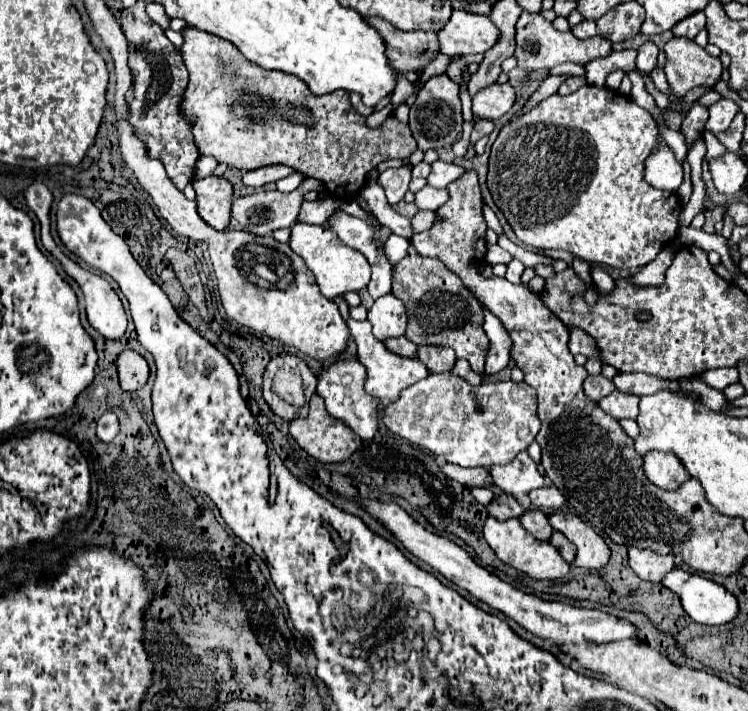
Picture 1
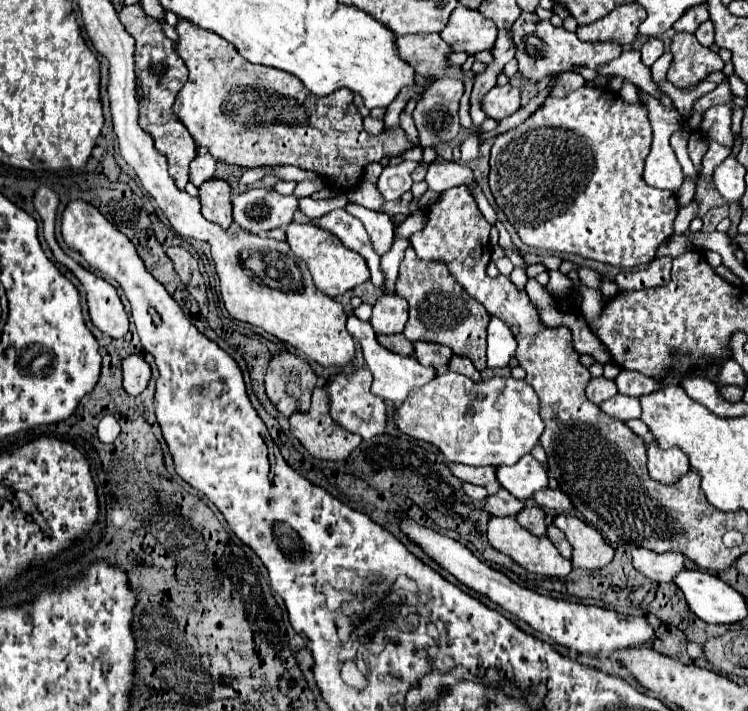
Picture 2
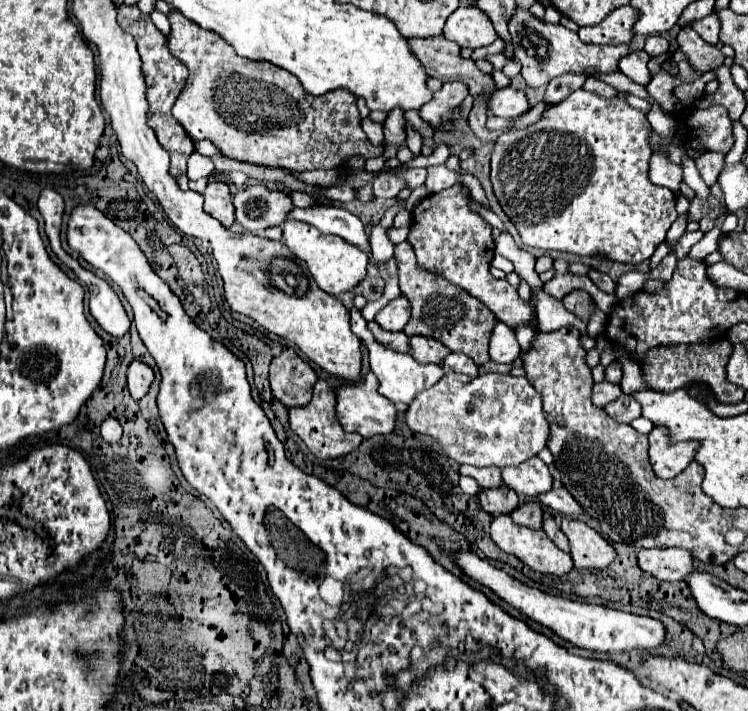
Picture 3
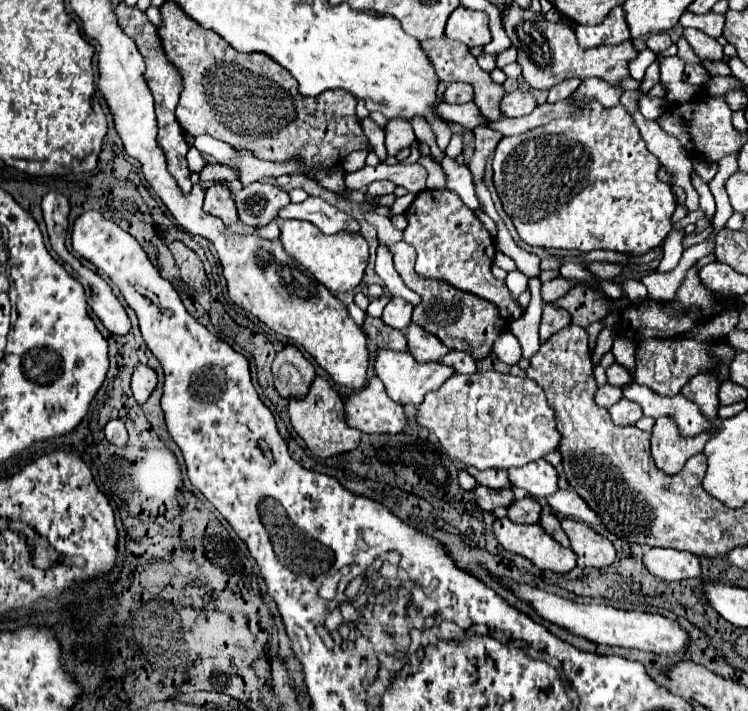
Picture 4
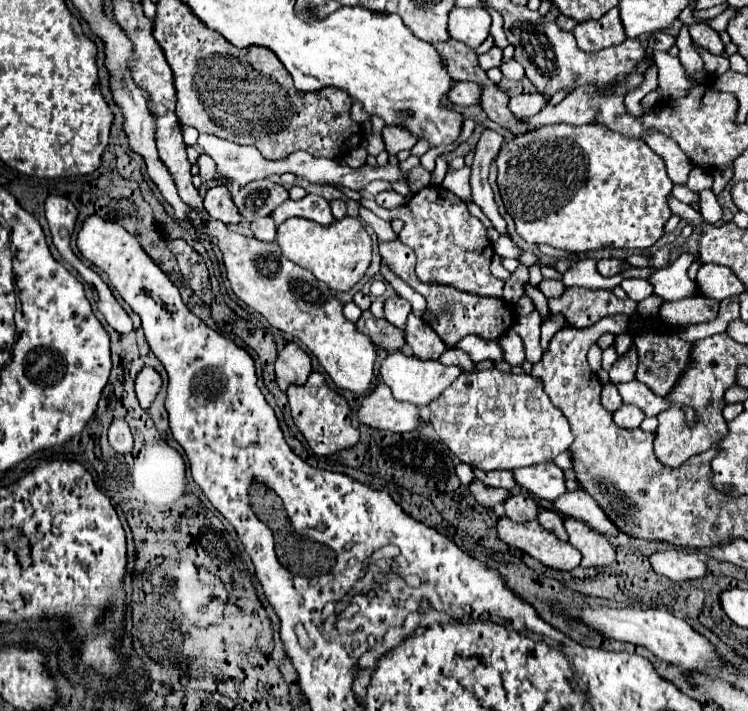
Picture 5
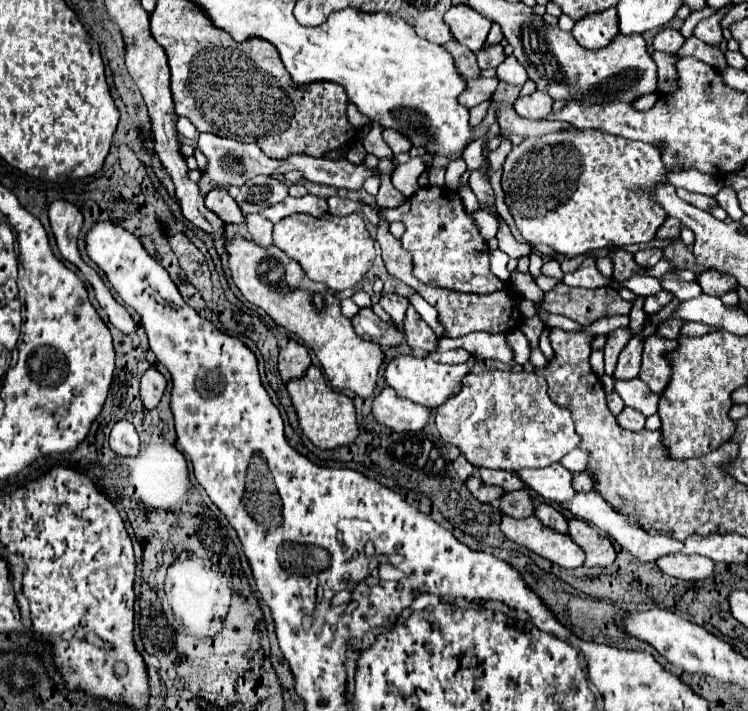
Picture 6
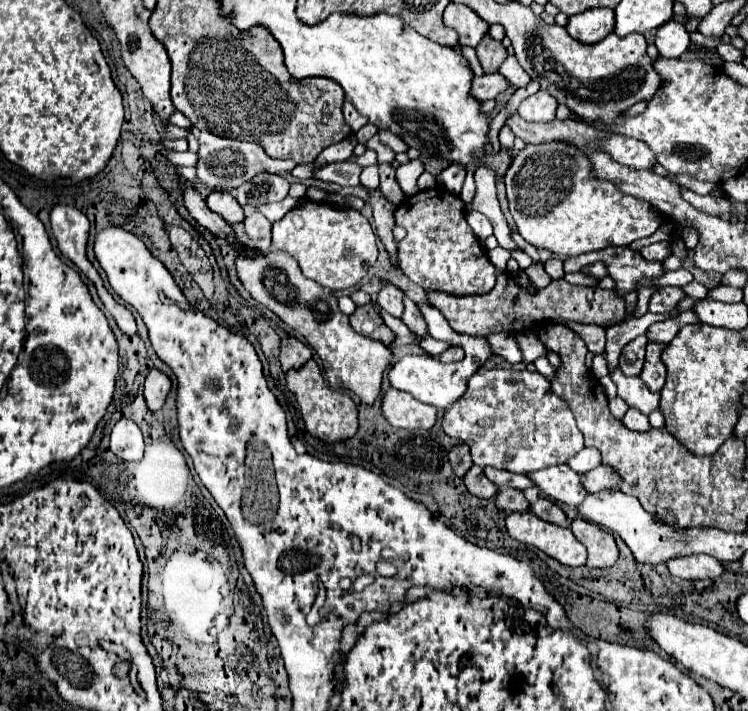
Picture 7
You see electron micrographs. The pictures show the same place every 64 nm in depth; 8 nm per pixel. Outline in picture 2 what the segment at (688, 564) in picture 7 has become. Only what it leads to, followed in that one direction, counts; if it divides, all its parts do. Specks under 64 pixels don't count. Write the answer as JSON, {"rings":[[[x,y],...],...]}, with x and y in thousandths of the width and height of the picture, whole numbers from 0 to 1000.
{"rings":[[[861,771],[845,774],[845,793],[848,799],[861,807],[864,813],[874,819],[898,819],[898,810],[904,805],[914,802],[914,782],[893,776],[893,779],[877,779]]]}

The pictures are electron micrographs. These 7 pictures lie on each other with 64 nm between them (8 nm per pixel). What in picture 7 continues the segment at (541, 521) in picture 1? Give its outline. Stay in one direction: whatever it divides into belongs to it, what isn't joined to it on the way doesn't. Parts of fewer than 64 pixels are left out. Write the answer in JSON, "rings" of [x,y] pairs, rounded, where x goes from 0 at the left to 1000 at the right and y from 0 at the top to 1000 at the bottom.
{"rings":[[[687,686],[668,689],[663,695],[660,706],[674,720],[706,720],[709,717],[709,706],[701,700],[701,692],[698,689],[687,689]]]}

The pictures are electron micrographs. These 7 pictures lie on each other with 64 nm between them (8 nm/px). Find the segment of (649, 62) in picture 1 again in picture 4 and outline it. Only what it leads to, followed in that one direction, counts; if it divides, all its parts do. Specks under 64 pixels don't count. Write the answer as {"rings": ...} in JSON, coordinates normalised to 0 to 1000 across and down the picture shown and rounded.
{"rings":[[[882,45],[882,48],[872,48],[872,51],[866,51],[866,56],[864,56],[864,65],[874,73],[874,76],[882,76],[882,73],[888,73],[893,65],[896,65],[898,59],[896,59],[896,51],[888,45]]]}

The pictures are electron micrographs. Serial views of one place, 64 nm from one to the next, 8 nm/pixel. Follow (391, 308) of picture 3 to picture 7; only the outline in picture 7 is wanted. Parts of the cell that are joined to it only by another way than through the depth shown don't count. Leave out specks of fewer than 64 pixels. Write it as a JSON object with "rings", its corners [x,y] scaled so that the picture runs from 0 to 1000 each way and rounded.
{"rings":[[[513,402],[508,411],[505,411],[505,428],[521,439],[524,444],[535,447],[537,439],[540,439],[540,425],[537,425],[537,411],[529,405],[529,402]]]}

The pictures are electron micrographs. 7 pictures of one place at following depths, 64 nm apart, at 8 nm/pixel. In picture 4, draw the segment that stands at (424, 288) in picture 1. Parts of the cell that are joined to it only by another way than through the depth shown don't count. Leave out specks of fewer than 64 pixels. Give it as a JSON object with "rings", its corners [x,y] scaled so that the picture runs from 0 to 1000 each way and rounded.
{"rings":[[[532,340],[532,343],[524,343],[521,349],[524,349],[524,357],[527,357],[529,383],[535,385],[540,399],[551,411],[561,414],[561,419],[564,419],[564,425],[559,430],[553,430],[551,453],[559,456],[561,461],[567,461],[570,467],[578,467],[602,492],[626,495],[626,498],[631,498],[634,506],[650,504],[658,492],[663,473],[668,473],[668,464],[674,464],[679,459],[679,453],[663,439],[663,433],[658,433],[658,428],[652,428],[650,422],[644,422],[634,414],[626,414],[620,408],[610,408],[607,402],[602,402],[591,394],[575,394],[575,391],[559,388],[556,380],[553,380],[556,354],[548,343]]]}

